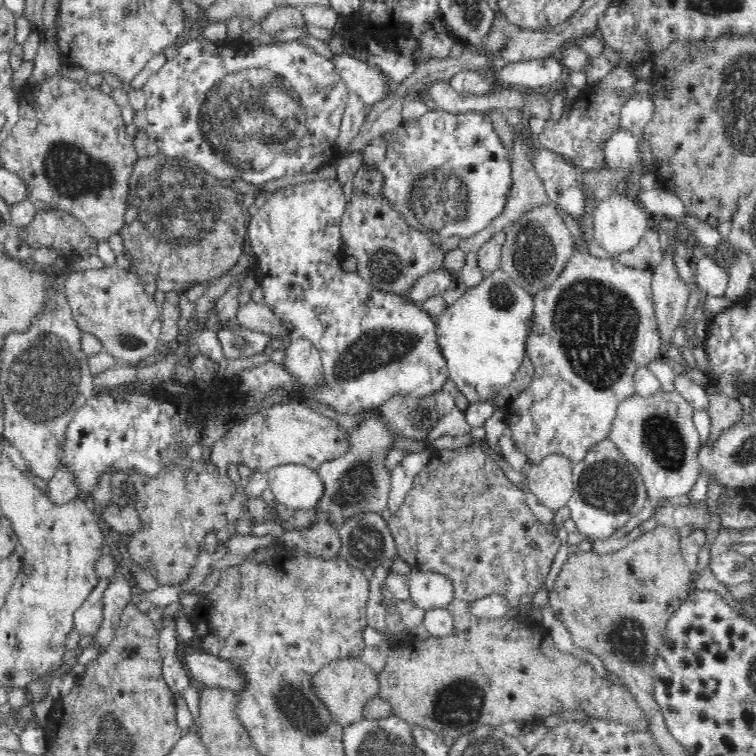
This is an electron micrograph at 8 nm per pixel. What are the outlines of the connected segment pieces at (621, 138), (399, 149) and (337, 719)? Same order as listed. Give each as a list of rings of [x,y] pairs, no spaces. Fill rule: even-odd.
[[[618,129],[604,145],[605,166],[624,166],[628,172],[638,166],[638,142],[629,131]]]
[[[436,110],[422,115],[395,131],[374,138],[362,150],[365,165],[378,170],[383,178],[380,196],[394,201],[397,210],[418,230],[428,232],[432,240],[445,241],[448,237],[469,238],[484,230],[504,210],[508,191],[512,186],[511,154],[494,130],[490,115],[482,111],[451,113]]]
[[[338,660],[326,664],[320,668],[311,678],[312,697],[322,703],[323,708],[328,712],[329,718],[342,729],[350,724],[360,722],[364,716],[364,706],[375,695],[379,695],[380,682],[360,660]]]

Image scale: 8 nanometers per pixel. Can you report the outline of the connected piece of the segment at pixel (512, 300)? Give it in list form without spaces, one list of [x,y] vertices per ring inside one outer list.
[[[500,266],[483,276],[476,286],[470,286],[454,304],[447,305],[444,312],[435,318],[438,344],[449,368],[449,377],[465,394],[469,403],[493,401],[502,388],[514,380],[527,356],[526,344],[531,334],[530,320],[535,314],[534,303],[533,294],[517,284],[514,277]]]

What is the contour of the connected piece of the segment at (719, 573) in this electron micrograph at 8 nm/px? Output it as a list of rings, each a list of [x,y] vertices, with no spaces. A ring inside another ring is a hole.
[[[728,550],[719,556],[710,559],[710,572],[726,585],[740,585],[744,582],[750,582],[751,578],[751,559],[741,555],[736,551]]]

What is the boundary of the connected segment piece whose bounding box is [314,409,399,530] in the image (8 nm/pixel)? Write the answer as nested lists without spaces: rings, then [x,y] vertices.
[[[368,409],[368,412],[364,412],[364,420],[358,422],[354,430],[346,431],[348,443],[344,454],[325,460],[314,469],[324,487],[316,508],[327,512],[336,529],[339,530],[344,522],[354,516],[366,512],[381,513],[386,508],[392,482],[392,469],[386,462],[398,440],[398,434],[392,432],[392,428],[382,420],[380,411]]]

